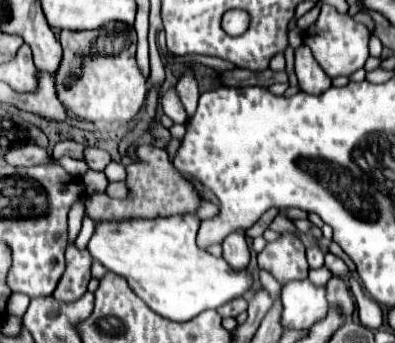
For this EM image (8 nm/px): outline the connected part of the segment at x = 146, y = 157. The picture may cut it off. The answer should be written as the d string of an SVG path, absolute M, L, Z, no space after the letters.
M141 145L137 147L137 155L141 161L131 163L127 167L127 185L131 189L131 197L125 201L111 199L105 193L95 193L85 201L85 217L91 217L95 225L99 223L119 223L129 219L153 219L153 217L167 217L177 213L191 213L199 207L199 193L191 183L187 183L181 173L171 165L165 149Z

